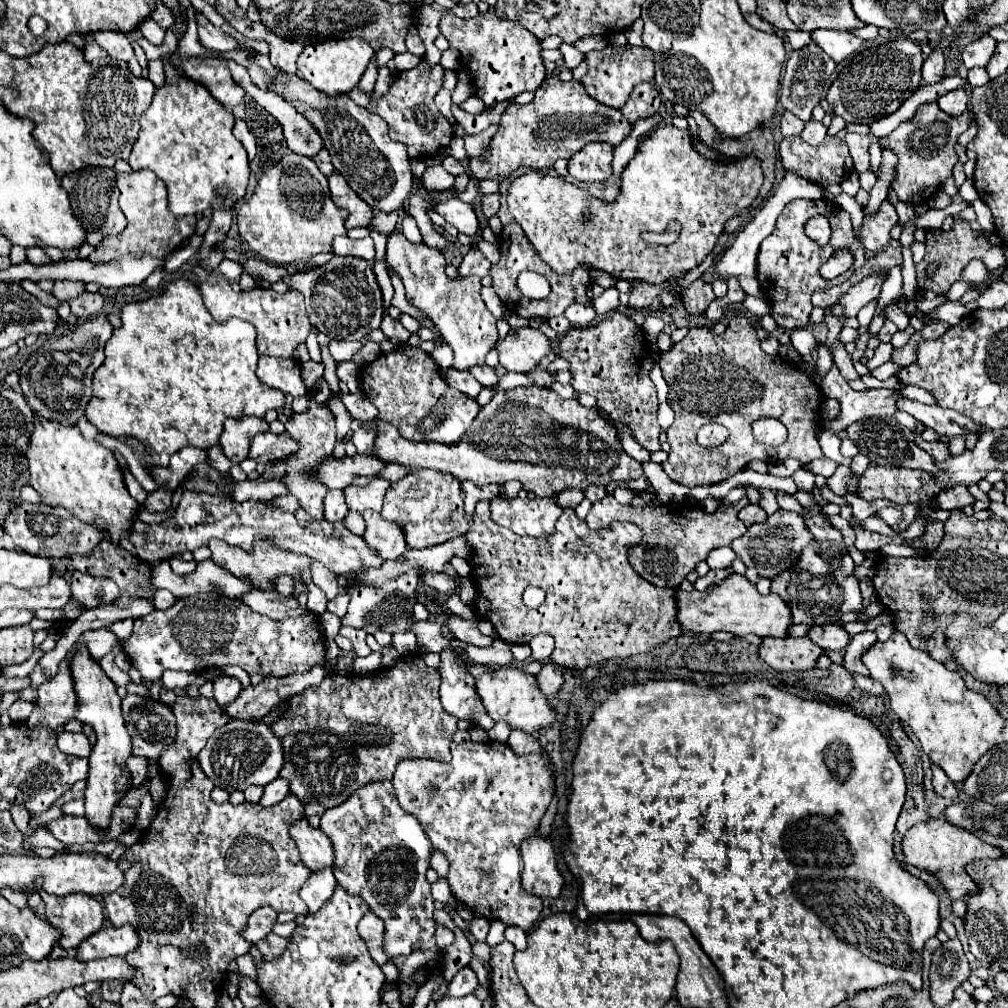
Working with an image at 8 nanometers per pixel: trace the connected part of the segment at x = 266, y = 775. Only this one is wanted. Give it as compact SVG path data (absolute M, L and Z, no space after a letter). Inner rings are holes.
M239 719L219 727L197 757L203 773L213 781L213 785L227 793L245 791L249 785L267 785L275 781L285 761L283 745L271 731L269 723L239 723Z

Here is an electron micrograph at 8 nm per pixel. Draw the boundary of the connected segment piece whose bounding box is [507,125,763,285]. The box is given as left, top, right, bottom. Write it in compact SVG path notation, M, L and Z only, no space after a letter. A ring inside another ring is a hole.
M659 125L641 139L635 157L625 165L623 187L615 203L603 207L599 199L563 181L563 177L529 171L511 181L507 205L513 219L523 227L525 237L539 251L539 257L555 273L571 275L579 265L587 265L615 279L659 285L679 279L703 263L725 223L757 199L761 183L763 173L755 157L729 163L711 161L693 149L687 131ZM576 203L585 203L589 219L576 217ZM673 219L681 223L679 239L669 247L659 247L659 251L649 249L641 233L659 233Z

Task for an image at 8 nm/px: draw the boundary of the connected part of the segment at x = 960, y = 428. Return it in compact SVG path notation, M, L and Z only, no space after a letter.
M907 397L899 399L899 409L905 413L911 413L925 427L929 427L937 435L945 435L945 437L957 437L957 435L965 437L969 433L981 435L981 433L989 431L985 425L979 425L973 419L959 415L957 411L941 409L939 405L923 405L923 403L917 403L917 401L907 399Z

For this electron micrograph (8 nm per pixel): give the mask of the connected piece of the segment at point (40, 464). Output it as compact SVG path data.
M35 415L33 433L27 445L27 463L31 473L31 487L41 495L41 501L51 507L65 507L77 519L107 527L111 531L111 543L127 531L127 525L135 521L139 503L129 495L121 467L113 451L95 441L87 441L77 425L63 425L57 419L45 419Z

